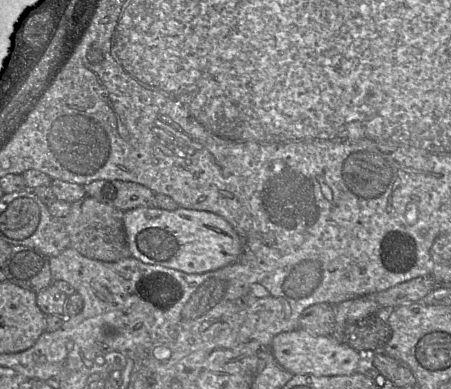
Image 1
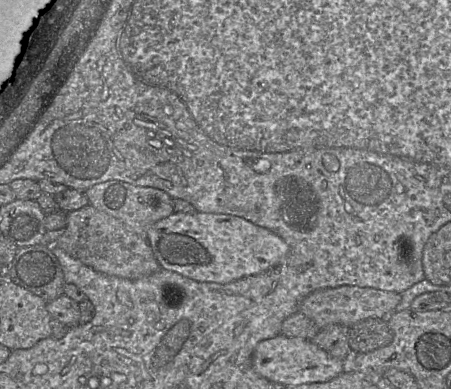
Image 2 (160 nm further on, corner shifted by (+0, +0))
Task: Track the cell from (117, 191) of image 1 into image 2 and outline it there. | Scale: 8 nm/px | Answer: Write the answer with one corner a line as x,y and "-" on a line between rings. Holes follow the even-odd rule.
108,180
90,187
85,193
89,204
119,219
125,226
144,238
153,224
176,212
173,198
155,187
138,186
121,180

